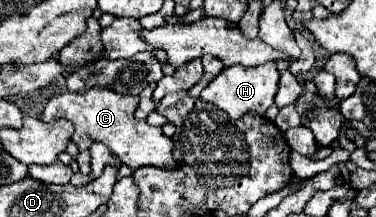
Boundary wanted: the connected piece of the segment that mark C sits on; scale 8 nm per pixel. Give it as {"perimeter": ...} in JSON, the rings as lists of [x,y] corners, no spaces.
{"perimeter":[[[88,88],[84,92],[62,92],[54,98],[48,100],[44,106],[44,112],[40,114],[40,120],[52,120],[52,118],[66,118],[74,124],[74,136],[72,142],[78,146],[78,166],[82,174],[90,172],[90,142],[98,140],[110,148],[112,154],[116,154],[124,164],[130,168],[140,168],[140,166],[160,166],[160,168],[174,168],[174,158],[172,158],[172,140],[162,134],[162,128],[150,126],[146,122],[140,122],[134,118],[134,110],[138,104],[138,96],[130,94],[118,94],[110,88]]]}

